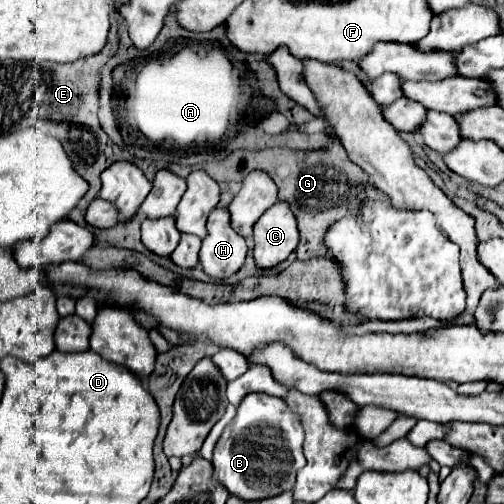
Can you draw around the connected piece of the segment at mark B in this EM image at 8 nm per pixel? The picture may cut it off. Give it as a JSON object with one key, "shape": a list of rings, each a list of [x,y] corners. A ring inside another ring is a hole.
{"shape":[[[250,393],[242,399],[238,415],[230,421],[216,443],[212,465],[214,477],[240,499],[264,499],[294,487],[296,473],[306,465],[302,453],[302,427],[282,399],[266,393]]]}

